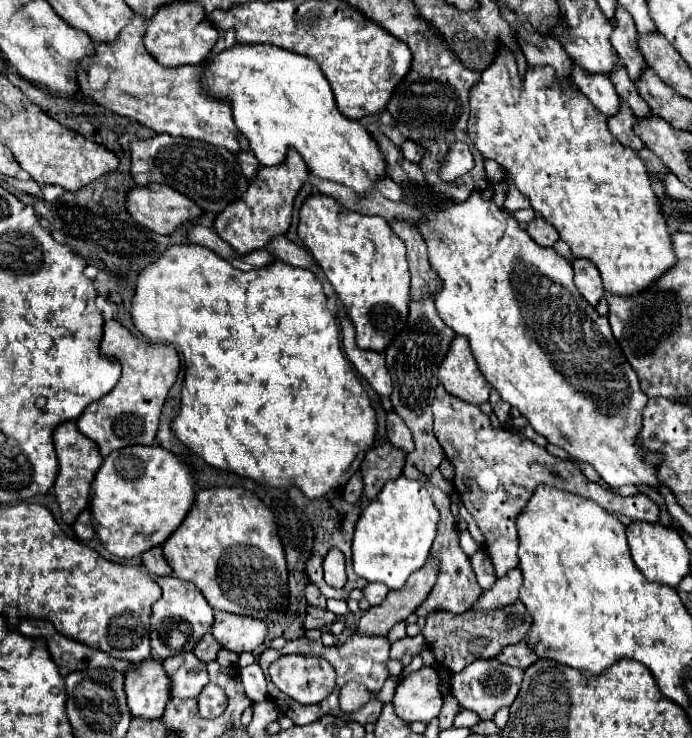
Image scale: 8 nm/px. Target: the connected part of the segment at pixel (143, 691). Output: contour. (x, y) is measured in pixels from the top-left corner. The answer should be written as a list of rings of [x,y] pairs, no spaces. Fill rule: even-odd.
[[[159,657],[147,659],[135,665],[135,669],[129,669],[125,673],[125,691],[133,715],[159,719],[171,699],[171,681],[167,681],[163,661]],[[153,679],[159,679],[159,683]]]

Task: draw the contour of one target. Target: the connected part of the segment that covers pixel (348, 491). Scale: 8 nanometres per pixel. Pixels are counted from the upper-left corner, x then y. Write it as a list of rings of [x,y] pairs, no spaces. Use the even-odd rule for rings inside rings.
[[[361,471],[355,473],[355,477],[345,485],[345,499],[349,503],[355,503],[357,497],[361,497],[363,493],[363,477],[361,477]]]

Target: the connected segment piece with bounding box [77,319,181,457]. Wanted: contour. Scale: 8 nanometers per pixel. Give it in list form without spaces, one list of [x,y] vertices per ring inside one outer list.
[[[111,319],[105,323],[101,353],[119,359],[119,363],[123,365],[123,375],[105,397],[91,403],[81,413],[81,417],[77,419],[79,431],[99,445],[103,457],[107,457],[113,449],[129,445],[153,445],[161,417],[161,407],[181,367],[175,347],[165,343],[133,339],[133,335],[119,321]]]

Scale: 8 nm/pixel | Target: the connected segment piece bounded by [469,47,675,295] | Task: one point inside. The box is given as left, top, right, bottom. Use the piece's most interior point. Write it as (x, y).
(593, 190)

